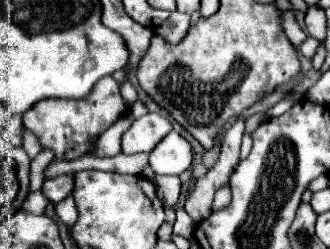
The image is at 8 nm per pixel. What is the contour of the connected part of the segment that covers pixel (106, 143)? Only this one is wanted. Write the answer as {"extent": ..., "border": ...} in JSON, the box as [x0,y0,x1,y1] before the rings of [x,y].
{"extent":[97,112,133,156],"border":[[[127,112],[123,114],[111,128],[107,128],[107,132],[103,132],[97,140],[97,156],[113,156],[113,154],[119,154],[121,152],[121,136],[123,132],[131,126],[133,122],[133,114]]]}

